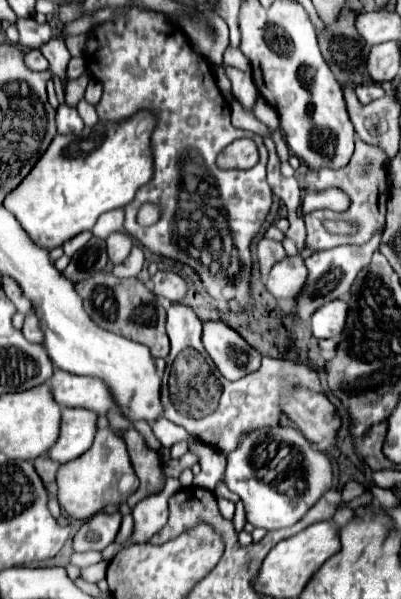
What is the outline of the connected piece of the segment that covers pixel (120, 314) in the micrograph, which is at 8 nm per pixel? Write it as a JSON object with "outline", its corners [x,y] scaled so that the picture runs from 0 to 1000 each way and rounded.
{"outline":[[[247,454],[187,474],[187,484],[207,497],[217,521],[227,524],[227,531],[237,531],[237,538],[247,538],[247,544],[372,578],[382,598],[416,598],[421,564],[411,554],[411,514],[387,497],[387,487],[372,484],[347,464],[302,467],[277,457]]]}

